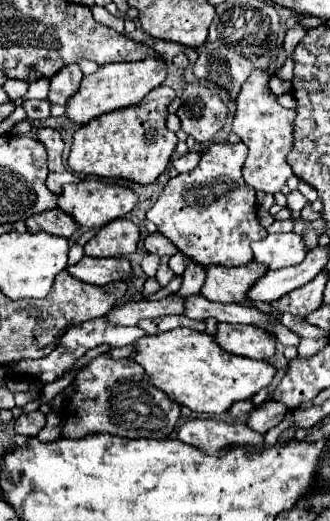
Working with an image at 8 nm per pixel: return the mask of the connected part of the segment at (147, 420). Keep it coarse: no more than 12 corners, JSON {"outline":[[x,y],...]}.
{"outline":[[104,354],[78,372],[64,436],[168,438],[180,406]]}

